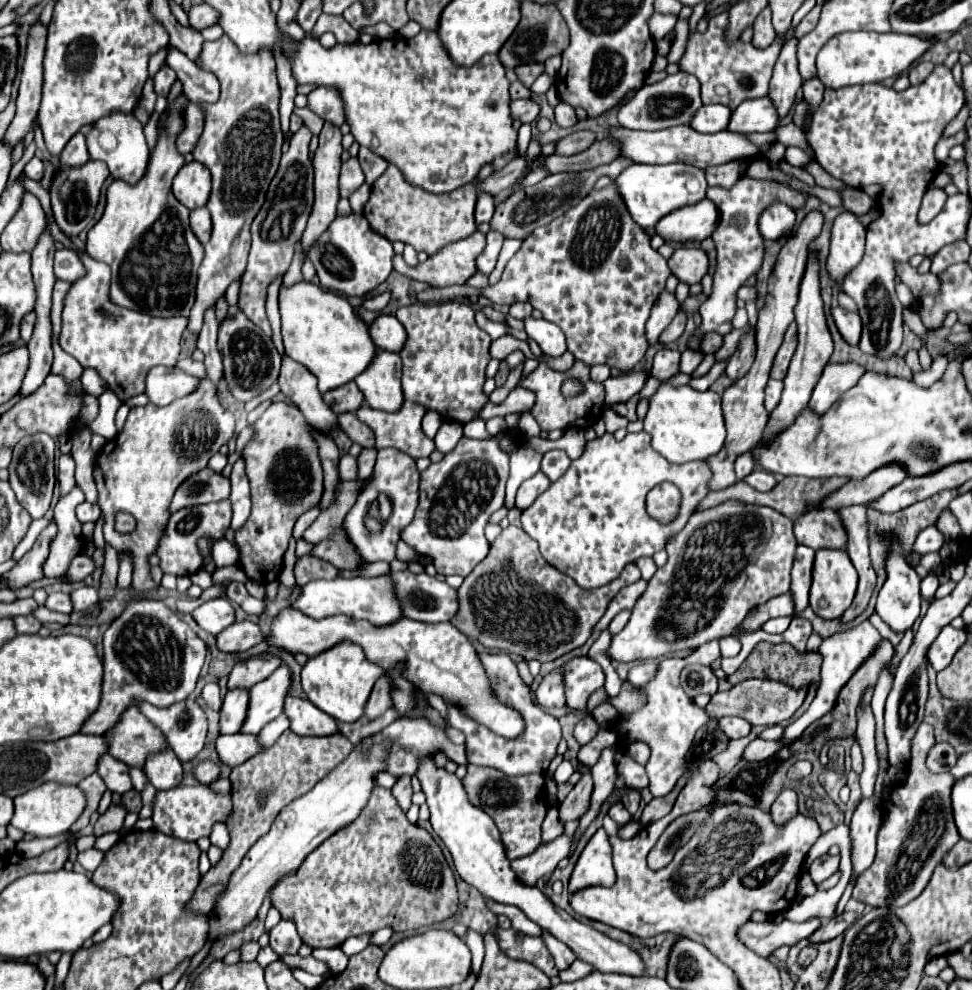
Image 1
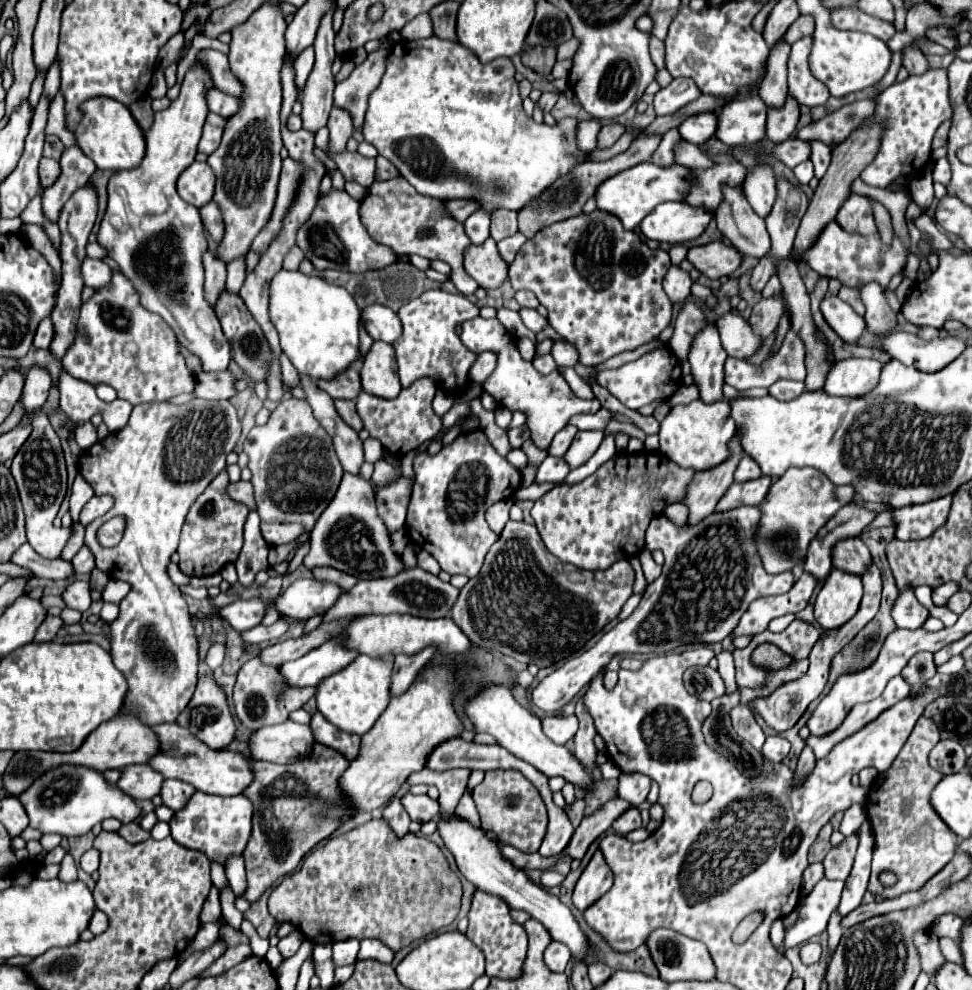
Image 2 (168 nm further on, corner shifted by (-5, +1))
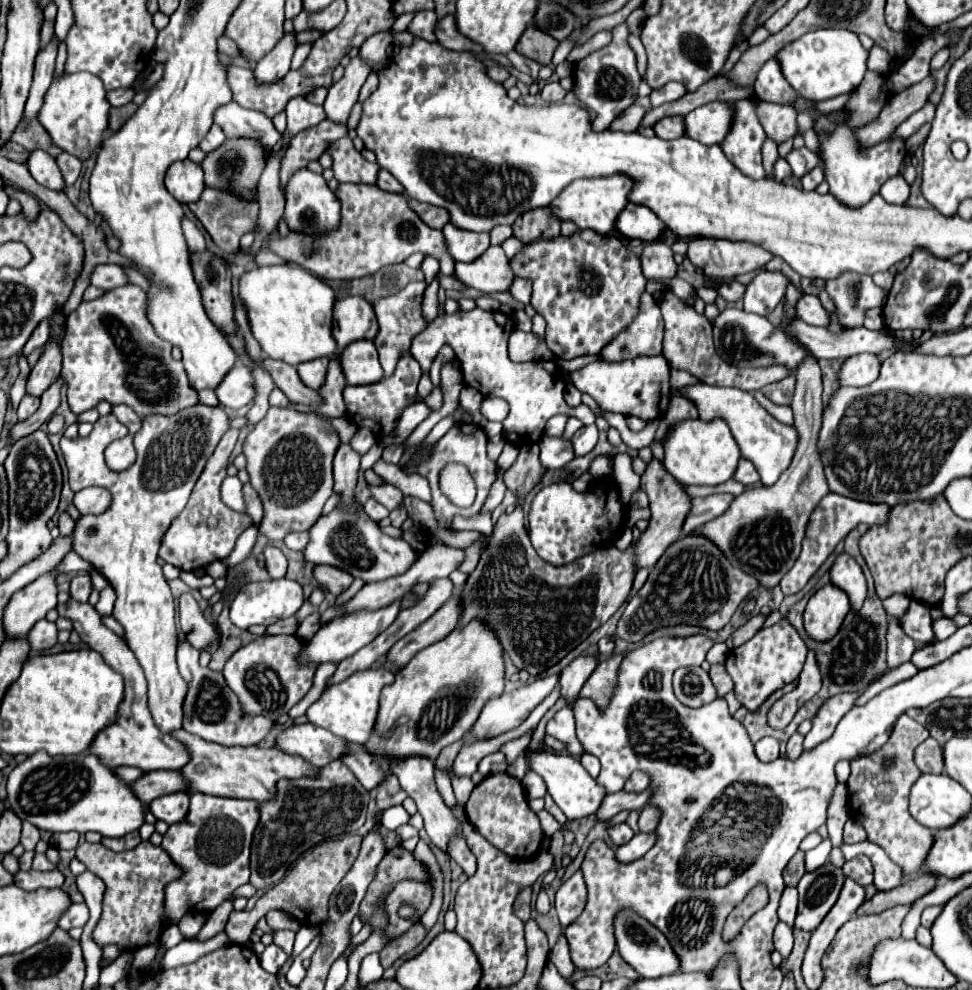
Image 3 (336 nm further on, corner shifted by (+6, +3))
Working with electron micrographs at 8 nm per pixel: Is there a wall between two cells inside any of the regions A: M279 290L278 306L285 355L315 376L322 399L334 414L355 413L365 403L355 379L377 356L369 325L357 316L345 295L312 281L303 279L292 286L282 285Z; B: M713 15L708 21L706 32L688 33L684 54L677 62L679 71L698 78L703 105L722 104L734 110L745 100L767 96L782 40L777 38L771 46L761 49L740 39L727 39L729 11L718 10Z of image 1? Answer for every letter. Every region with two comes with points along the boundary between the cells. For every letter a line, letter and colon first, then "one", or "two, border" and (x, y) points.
A: two, border (354, 381), (350, 380), (340, 386), (330, 388), (322, 394)
B: one

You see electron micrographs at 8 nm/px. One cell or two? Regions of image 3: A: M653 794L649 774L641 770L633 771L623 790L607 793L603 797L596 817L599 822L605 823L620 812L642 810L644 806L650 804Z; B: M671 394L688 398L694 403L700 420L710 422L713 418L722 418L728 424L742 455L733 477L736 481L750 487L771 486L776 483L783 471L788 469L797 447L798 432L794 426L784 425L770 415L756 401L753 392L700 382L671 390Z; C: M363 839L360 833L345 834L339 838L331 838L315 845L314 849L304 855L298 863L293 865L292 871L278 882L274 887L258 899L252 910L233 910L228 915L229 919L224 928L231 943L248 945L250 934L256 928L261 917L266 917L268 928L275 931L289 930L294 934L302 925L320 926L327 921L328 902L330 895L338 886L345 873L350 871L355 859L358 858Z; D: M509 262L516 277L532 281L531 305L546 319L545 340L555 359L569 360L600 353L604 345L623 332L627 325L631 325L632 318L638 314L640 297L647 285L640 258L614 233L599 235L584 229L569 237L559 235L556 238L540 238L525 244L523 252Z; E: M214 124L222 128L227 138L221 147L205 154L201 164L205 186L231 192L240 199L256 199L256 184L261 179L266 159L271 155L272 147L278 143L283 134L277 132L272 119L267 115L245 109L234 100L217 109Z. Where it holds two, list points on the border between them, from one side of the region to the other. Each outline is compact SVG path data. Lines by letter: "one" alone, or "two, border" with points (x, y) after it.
A: two, border (650, 788), (638, 791), (623, 790)
B: two, border (742, 458), (747, 459), (756, 469), (760, 478), (760, 484)
C: two, border (265, 916), (273, 909), (284, 910), (302, 924)
D: one
E: two, border (226, 138), (252, 138), (267, 157)

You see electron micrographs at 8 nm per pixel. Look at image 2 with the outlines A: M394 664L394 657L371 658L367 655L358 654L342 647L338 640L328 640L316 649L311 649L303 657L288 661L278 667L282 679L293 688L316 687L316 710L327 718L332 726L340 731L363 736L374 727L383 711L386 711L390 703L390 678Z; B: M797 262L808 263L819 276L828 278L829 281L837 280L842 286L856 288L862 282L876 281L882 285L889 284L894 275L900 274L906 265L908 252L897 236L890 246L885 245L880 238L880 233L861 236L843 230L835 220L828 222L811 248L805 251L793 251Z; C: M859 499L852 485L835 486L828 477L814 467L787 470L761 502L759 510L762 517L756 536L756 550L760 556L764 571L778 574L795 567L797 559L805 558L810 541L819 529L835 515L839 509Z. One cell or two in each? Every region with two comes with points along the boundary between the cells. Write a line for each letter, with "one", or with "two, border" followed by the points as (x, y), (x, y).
A: two, border (358, 654), (334, 673), (323, 678), (316, 686)
B: one
C: one

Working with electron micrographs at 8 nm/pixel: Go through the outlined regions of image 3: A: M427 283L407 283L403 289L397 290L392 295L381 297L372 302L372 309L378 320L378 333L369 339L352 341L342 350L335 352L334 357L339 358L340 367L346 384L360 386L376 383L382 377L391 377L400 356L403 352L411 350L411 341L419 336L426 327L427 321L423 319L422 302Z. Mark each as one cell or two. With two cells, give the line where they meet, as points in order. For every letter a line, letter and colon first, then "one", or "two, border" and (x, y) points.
A: two, border (372, 340), (377, 352), (379, 365), (385, 376)

